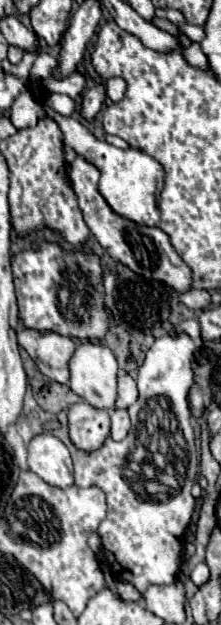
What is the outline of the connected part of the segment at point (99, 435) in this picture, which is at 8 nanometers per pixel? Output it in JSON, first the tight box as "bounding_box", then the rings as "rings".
{"bounding_box":[69,402,109,452],"rings":[[[77,402],[69,408],[69,440],[77,450],[95,452],[109,438],[109,412]]]}

